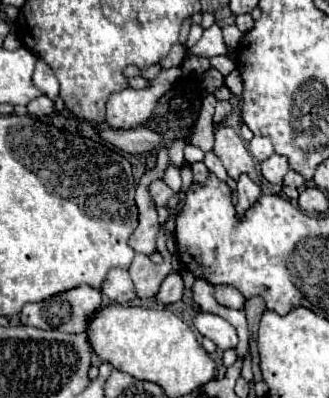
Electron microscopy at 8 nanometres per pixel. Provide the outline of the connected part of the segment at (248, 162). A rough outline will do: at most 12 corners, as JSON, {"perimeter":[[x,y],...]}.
{"perimeter":[[215,125],[215,155],[237,179],[257,169],[243,139],[229,125]]}

